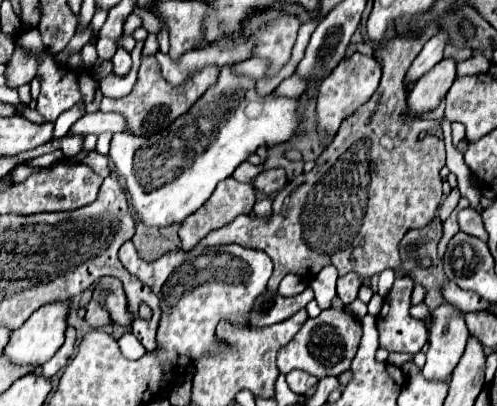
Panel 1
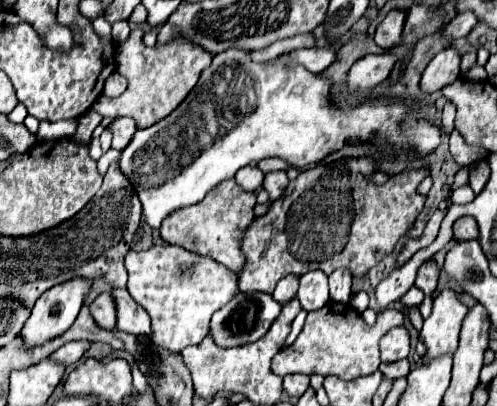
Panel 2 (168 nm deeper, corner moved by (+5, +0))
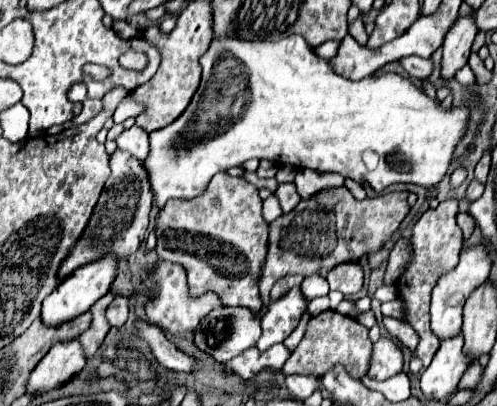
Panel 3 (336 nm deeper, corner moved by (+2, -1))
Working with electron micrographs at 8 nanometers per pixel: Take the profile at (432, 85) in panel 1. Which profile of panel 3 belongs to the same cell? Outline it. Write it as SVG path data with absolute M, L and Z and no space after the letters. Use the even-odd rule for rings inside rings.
M474 13L466 17L458 17L444 37L444 55L442 55L442 75L444 79L452 79L460 67L468 63L470 47L478 33Z

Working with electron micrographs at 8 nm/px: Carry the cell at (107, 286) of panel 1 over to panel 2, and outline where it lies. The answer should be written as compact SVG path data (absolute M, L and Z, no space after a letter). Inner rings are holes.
M113 290L113 302L117 310L117 328L129 334L151 334L151 322L145 308L141 308L127 290Z

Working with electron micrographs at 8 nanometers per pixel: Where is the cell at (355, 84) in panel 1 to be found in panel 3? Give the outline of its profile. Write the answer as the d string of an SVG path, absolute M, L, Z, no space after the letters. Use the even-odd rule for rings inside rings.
M416 55L404 57L400 61L400 65L408 71L408 75L412 75L416 79L428 79L430 73L432 73L432 67L434 67L432 59L422 59L422 57L416 57Z

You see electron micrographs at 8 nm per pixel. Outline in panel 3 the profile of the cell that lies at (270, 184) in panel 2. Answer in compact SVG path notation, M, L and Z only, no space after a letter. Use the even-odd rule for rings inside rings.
M294 183L278 185L278 191L274 195L280 199L280 207L282 207L284 213L290 213L300 203L300 195L298 195Z

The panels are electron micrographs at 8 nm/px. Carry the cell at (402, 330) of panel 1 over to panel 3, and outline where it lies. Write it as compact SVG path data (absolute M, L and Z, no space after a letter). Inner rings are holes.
M378 339L372 347L368 377L384 381L402 371L402 351L392 339Z

